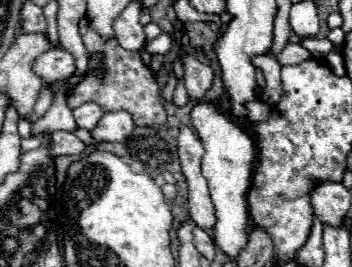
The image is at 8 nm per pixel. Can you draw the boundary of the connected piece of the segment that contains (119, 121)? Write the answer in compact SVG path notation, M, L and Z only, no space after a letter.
M106 112L90 134L96 142L124 142L132 130L134 122L128 112Z

